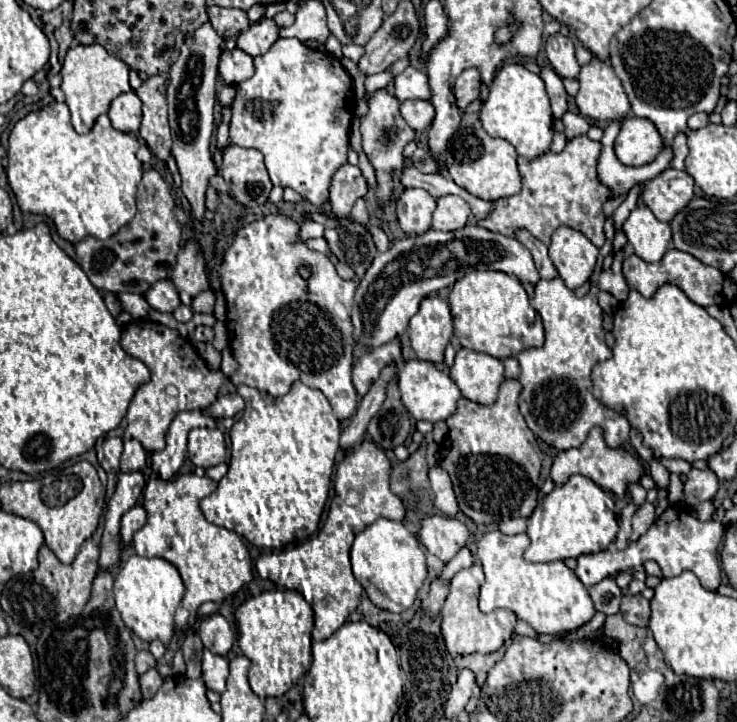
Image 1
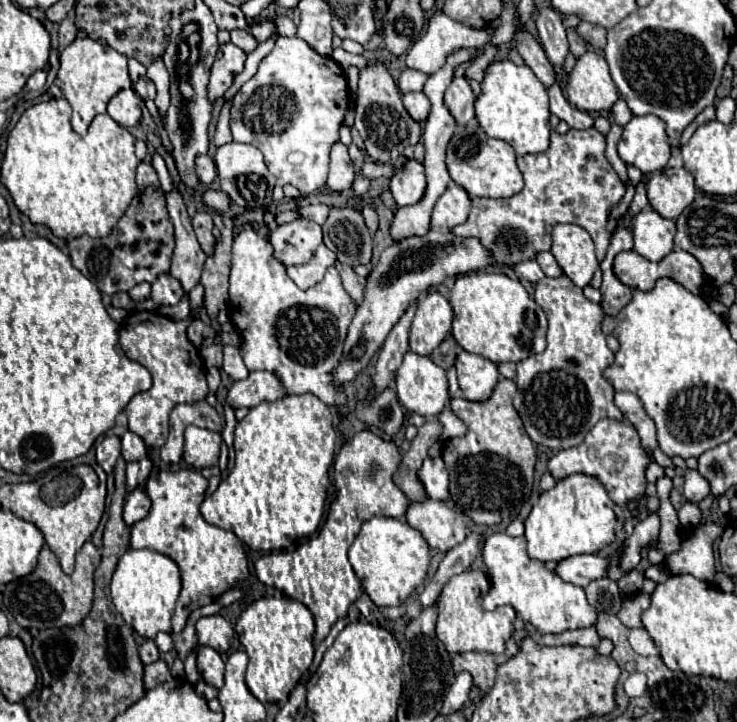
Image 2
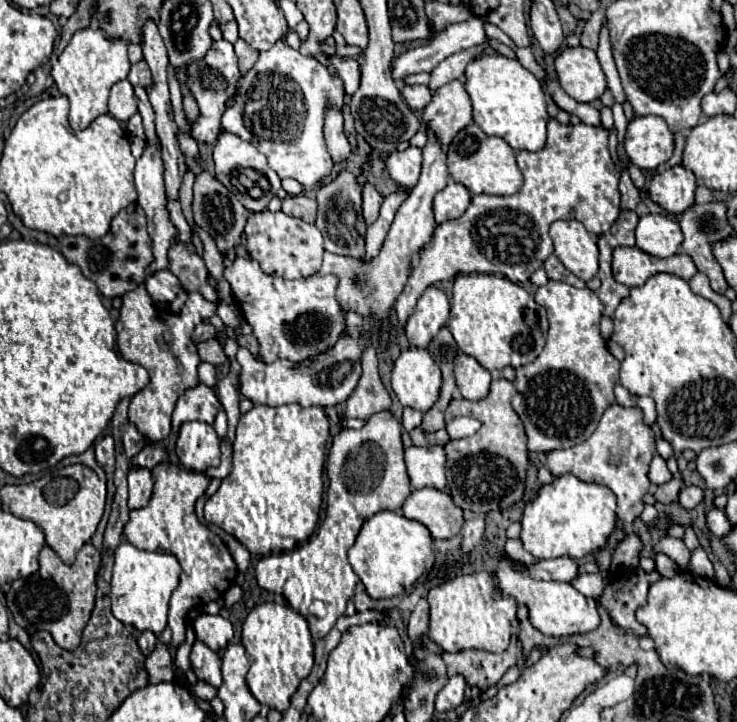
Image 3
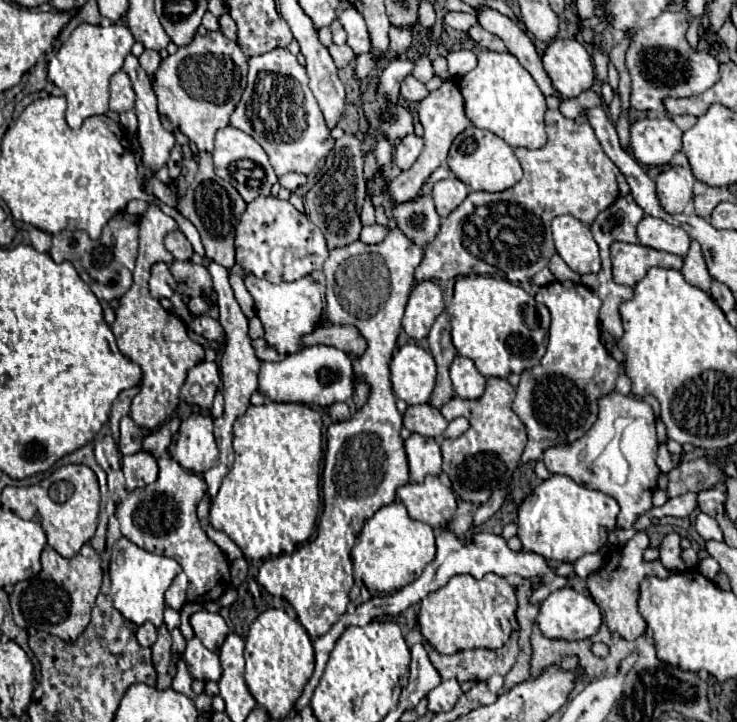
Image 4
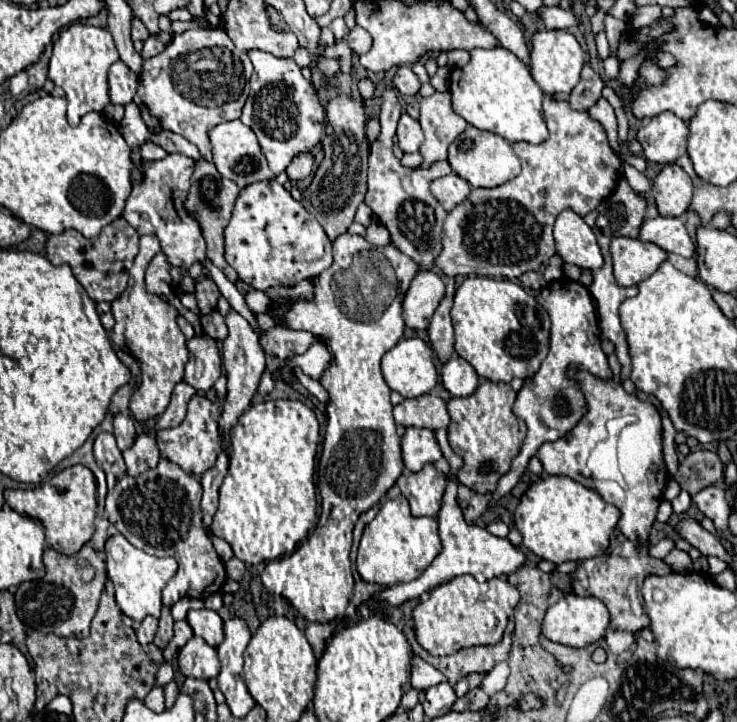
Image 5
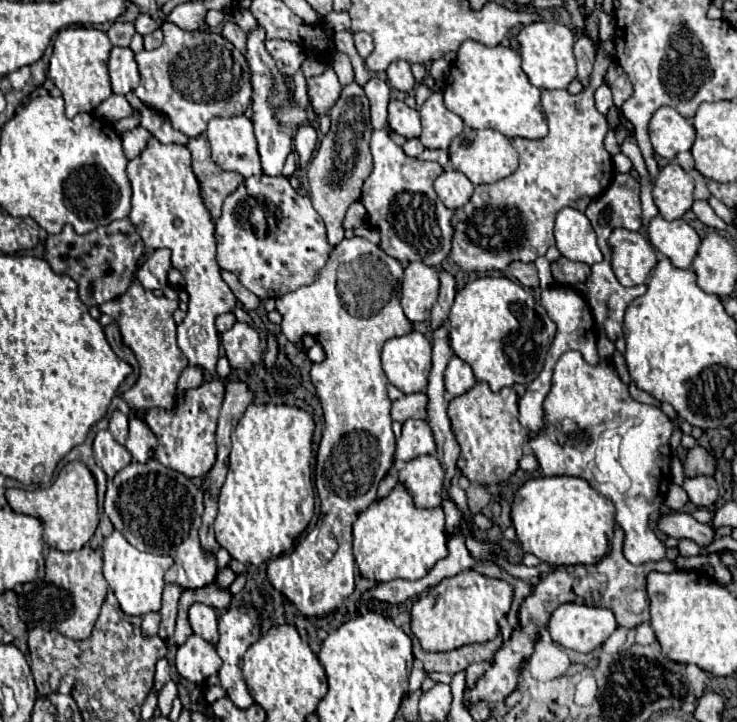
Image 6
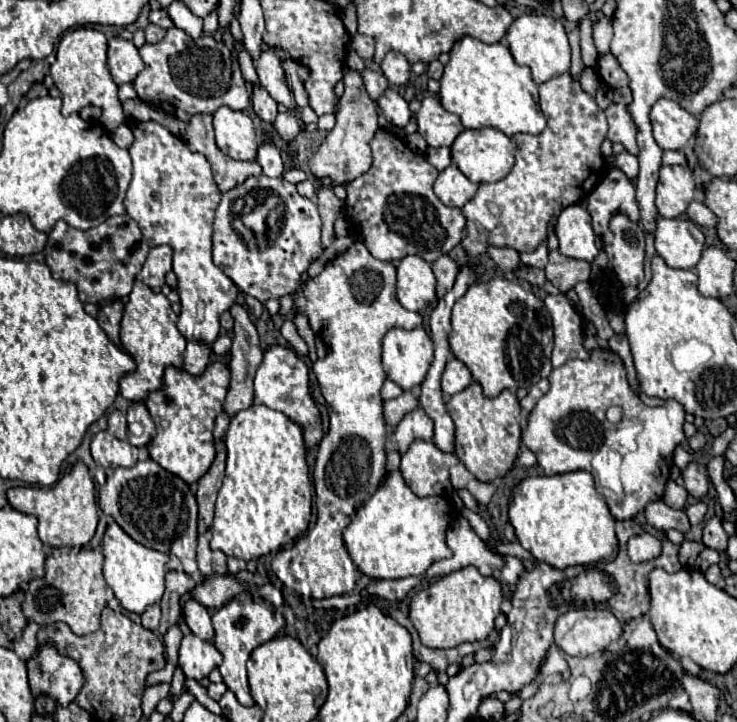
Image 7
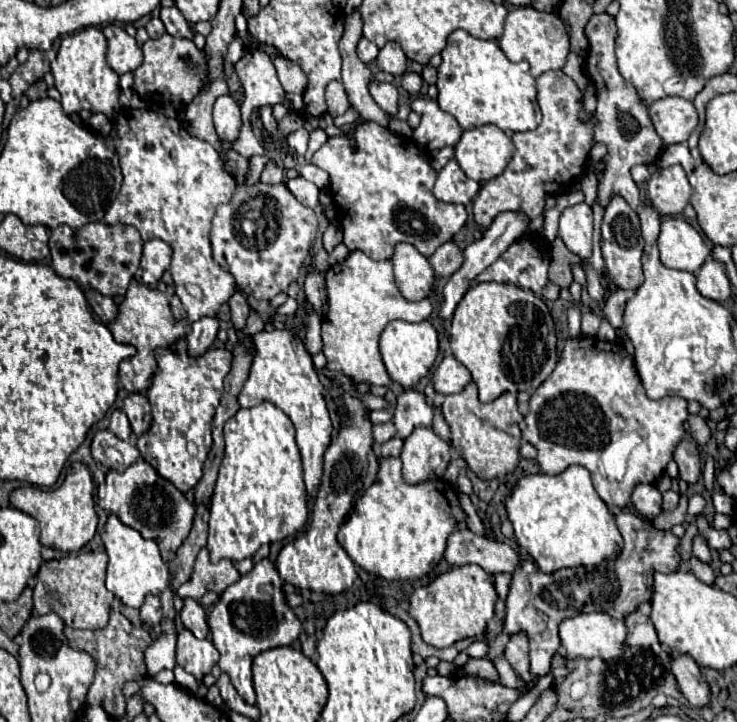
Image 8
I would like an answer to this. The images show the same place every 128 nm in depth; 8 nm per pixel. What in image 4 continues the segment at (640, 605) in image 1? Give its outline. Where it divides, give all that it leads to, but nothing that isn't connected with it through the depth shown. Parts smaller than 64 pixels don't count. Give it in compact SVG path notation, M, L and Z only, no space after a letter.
M636 532L630 540L628 540L628 548L620 550L620 562L606 562L598 572L592 572L588 576L588 590L592 592L592 598L596 600L596 604L602 608L604 614L604 622L610 628L610 632L620 634L626 640L634 640L638 636L642 636L646 632L646 622L638 612L638 584L646 578L646 576L660 576L666 578L670 572L662 566L660 560L654 562L646 562L644 560L644 550L650 546L650 540L646 536L646 532Z

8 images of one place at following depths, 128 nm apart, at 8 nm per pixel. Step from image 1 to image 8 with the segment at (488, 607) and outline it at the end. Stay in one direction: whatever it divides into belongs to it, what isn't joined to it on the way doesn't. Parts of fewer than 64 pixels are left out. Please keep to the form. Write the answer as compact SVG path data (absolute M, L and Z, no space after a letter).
M590 612L590 614L578 614L574 618L568 618L560 624L560 640L562 646L566 648L568 658L602 658L602 660L614 660L624 652L626 644L626 624L624 620L612 618L610 614L604 612Z

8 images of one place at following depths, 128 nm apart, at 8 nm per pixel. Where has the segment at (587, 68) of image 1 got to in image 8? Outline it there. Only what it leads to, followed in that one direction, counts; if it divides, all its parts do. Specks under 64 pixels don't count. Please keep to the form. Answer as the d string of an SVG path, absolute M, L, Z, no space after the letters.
M534 6L526 8L514 8L508 12L506 22L504 22L504 32L498 38L498 44L502 52L512 60L520 62L526 60L530 64L530 74L538 78L540 74L548 70L560 70L566 62L566 56L570 52L570 42L568 42L568 32L562 24L562 20L552 14L552 12L540 12Z

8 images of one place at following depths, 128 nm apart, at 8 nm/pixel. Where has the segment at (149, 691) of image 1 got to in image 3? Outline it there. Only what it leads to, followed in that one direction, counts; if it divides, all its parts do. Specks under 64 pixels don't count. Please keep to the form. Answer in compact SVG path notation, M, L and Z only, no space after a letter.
M162 642L156 644L154 652L146 658L146 672L152 684L174 680L174 662L166 644Z

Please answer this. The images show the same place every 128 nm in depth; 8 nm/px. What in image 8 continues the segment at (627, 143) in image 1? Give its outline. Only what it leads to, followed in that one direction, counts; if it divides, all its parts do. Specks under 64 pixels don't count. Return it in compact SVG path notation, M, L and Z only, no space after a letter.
M664 96L650 104L650 118L664 144L686 142L698 126L698 114L692 100L680 96Z

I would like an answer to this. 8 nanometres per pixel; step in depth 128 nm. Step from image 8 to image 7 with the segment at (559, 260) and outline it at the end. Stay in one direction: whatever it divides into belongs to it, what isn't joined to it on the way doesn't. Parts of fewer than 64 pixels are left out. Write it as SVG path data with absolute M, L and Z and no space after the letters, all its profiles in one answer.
M558 250L550 252L550 260L546 264L546 278L562 292L574 288L574 284L588 280L590 274L590 264L576 260L576 258L568 258L564 254L560 254Z

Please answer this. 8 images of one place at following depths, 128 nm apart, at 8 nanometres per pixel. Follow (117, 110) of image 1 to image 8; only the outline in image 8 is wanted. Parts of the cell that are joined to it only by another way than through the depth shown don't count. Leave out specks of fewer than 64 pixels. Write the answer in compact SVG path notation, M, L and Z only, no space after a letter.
M108 24L102 32L108 40L108 64L114 72L126 74L142 64L140 46L124 28L116 24Z

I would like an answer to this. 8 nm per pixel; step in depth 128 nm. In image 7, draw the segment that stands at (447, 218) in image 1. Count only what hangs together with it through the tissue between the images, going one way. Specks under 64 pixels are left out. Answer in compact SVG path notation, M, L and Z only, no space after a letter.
M450 164L446 170L440 172L440 176L434 182L434 194L446 204L462 208L478 190L478 184L470 182L456 164Z

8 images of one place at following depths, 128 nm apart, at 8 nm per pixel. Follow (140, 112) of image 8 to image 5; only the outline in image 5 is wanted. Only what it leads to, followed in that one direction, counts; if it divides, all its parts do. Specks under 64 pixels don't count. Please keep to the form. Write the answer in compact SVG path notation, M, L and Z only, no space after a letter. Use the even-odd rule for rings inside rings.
M170 152L162 160L148 160L132 170L132 194L126 202L122 218L136 228L140 236L152 234L160 240L162 252L168 256L172 266L188 270L192 264L200 262L204 266L206 260L206 240L202 236L202 228L198 220L186 210L186 196L190 190L190 176L194 172L194 160ZM202 276L202 280L198 280L194 284L196 284L194 296L198 302L198 318L202 318L202 316L216 310L216 304L218 304L222 294L220 294L216 282L212 280L212 276ZM206 332L196 334L186 342L188 348L188 364L184 380L192 384L198 392L206 392L214 386L218 376L222 374L222 358L216 346L216 340L210 338Z

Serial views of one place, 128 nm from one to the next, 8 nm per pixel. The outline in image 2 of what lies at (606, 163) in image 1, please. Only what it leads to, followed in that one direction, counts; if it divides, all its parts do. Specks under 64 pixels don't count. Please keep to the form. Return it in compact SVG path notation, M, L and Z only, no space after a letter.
M618 98L618 102L614 104L614 118L616 118L616 122L620 124L620 126L624 126L624 124L628 124L628 120L632 118L632 112L630 112L630 108L628 108L628 104L624 102L624 98Z

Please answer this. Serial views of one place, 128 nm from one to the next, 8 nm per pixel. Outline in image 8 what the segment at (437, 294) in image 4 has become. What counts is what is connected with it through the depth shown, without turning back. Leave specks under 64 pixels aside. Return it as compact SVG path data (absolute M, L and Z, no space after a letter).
M396 244L392 264L396 286L406 300L422 300L430 294L434 284L432 266L428 258L422 256L412 244Z

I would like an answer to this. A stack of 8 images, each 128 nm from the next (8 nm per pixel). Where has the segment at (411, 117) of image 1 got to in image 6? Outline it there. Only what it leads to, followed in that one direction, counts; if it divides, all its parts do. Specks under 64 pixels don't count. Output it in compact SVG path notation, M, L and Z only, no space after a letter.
M394 60L388 70L386 70L388 82L392 88L400 90L400 92L410 92L416 84L412 72L410 72L410 64L406 60Z

